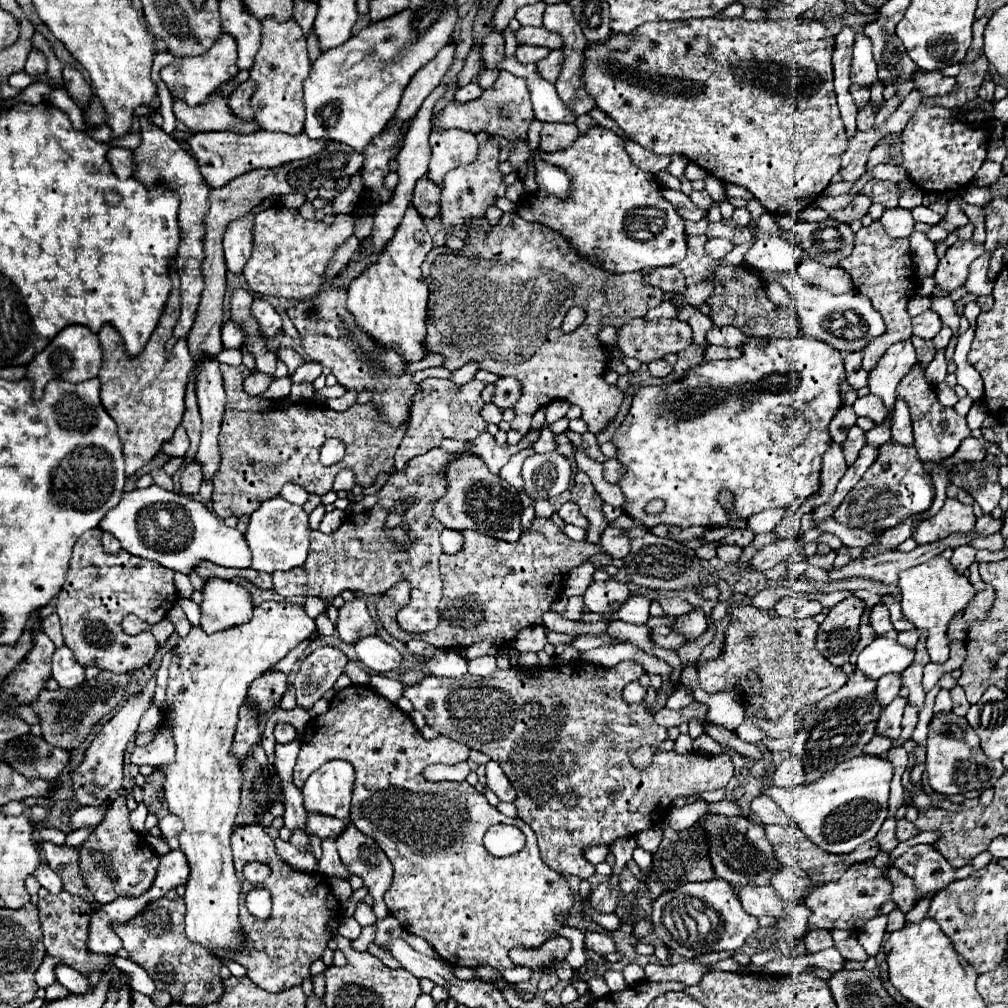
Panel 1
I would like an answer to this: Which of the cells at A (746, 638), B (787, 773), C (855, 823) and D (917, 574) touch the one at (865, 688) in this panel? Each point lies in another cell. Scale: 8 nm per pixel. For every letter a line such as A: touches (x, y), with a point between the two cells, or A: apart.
A: touches (834, 691)
B: touches (802, 768)
C: touches (831, 768)
D: apart

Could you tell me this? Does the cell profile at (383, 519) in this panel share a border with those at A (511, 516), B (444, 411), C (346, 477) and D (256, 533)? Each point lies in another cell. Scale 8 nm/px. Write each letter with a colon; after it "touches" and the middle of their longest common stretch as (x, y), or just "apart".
A: touches (443, 494)
B: touches (416, 455)
C: apart
D: touches (302, 563)

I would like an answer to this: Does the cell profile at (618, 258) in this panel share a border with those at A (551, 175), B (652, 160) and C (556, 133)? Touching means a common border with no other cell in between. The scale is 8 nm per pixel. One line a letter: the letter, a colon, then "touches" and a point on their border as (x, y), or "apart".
A: touches (567, 177)
B: touches (633, 162)
C: touches (560, 148)

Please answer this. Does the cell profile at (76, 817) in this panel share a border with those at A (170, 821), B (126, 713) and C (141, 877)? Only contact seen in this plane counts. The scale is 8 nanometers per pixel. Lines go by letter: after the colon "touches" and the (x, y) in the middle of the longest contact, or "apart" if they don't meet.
A: apart
B: touches (91, 805)
C: touches (103, 817)

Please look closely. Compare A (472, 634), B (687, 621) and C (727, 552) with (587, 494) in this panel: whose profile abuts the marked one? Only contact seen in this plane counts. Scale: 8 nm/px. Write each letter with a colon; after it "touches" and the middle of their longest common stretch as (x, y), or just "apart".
A: touches (592, 541)
B: apart
C: apart

